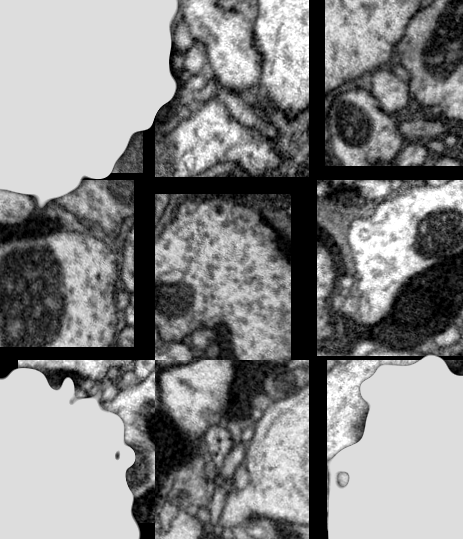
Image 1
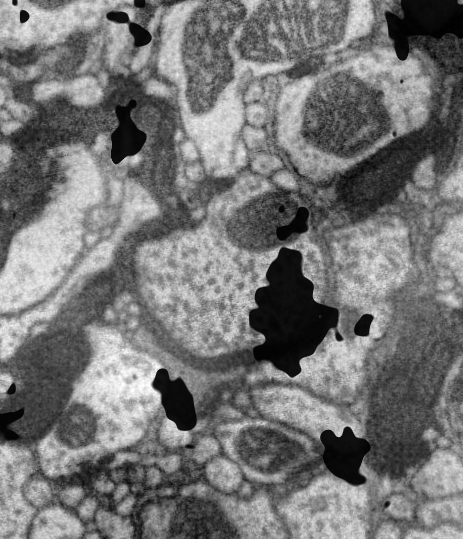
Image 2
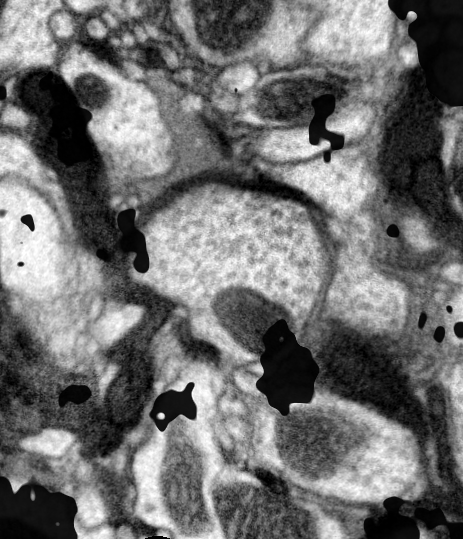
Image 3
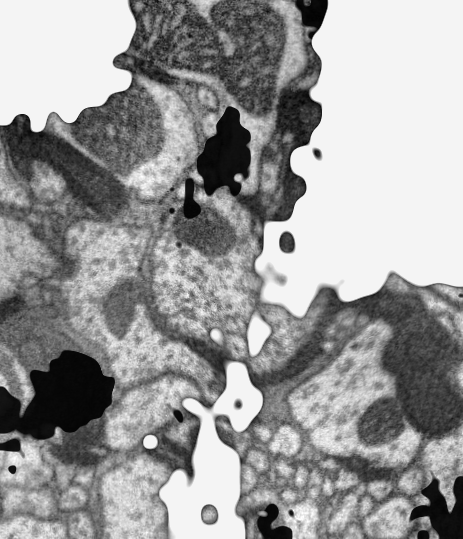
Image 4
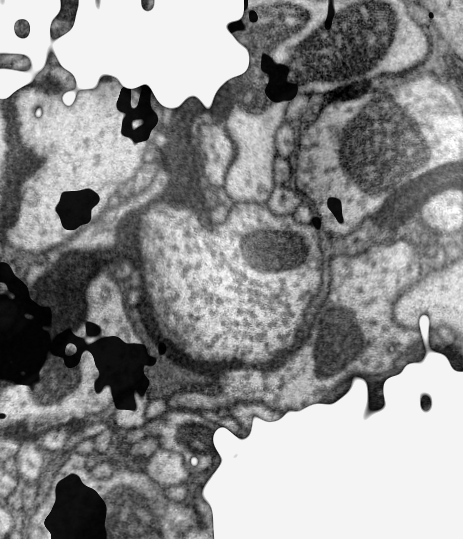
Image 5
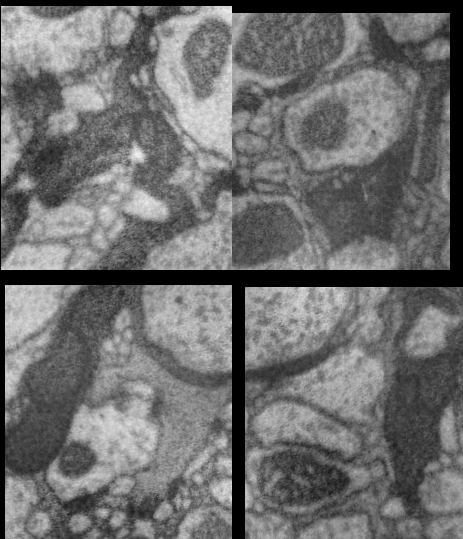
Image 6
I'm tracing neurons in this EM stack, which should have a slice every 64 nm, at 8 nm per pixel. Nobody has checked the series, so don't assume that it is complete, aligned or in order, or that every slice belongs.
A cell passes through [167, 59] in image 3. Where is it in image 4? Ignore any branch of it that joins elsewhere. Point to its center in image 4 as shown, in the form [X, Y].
[300, 477]

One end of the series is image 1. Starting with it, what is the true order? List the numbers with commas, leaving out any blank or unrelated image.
1, 5, 4, 2, 3, 6

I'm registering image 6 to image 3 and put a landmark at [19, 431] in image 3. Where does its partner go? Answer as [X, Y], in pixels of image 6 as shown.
[55, 108]

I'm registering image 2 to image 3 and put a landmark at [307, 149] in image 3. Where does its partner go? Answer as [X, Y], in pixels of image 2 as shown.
[297, 397]

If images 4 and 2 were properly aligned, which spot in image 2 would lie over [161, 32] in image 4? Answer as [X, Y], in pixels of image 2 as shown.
[298, 24]

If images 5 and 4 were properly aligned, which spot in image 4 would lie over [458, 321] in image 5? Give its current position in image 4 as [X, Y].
[19, 269]

